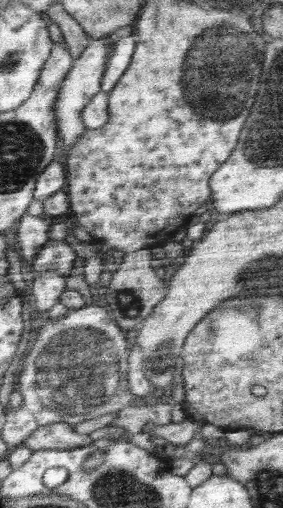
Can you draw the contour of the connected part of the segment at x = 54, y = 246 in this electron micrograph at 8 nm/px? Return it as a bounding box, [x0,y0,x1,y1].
[33,240,77,278]

